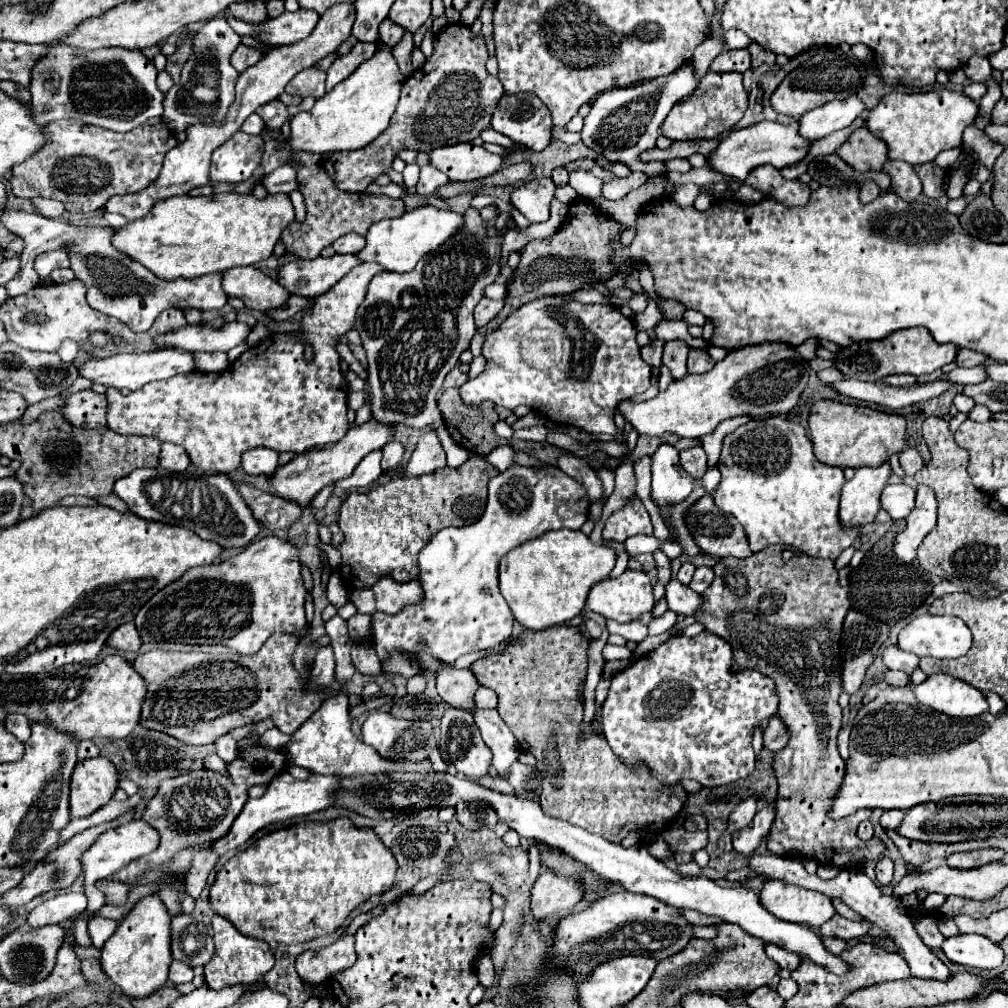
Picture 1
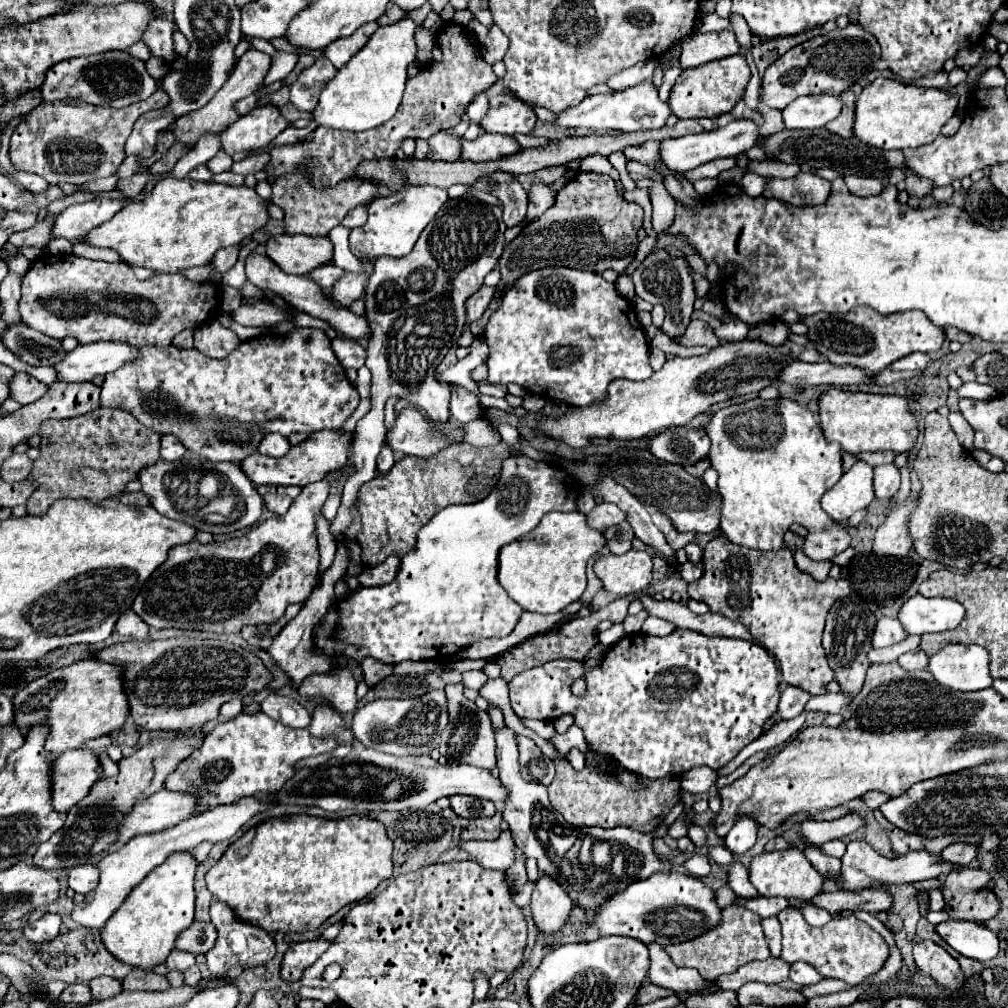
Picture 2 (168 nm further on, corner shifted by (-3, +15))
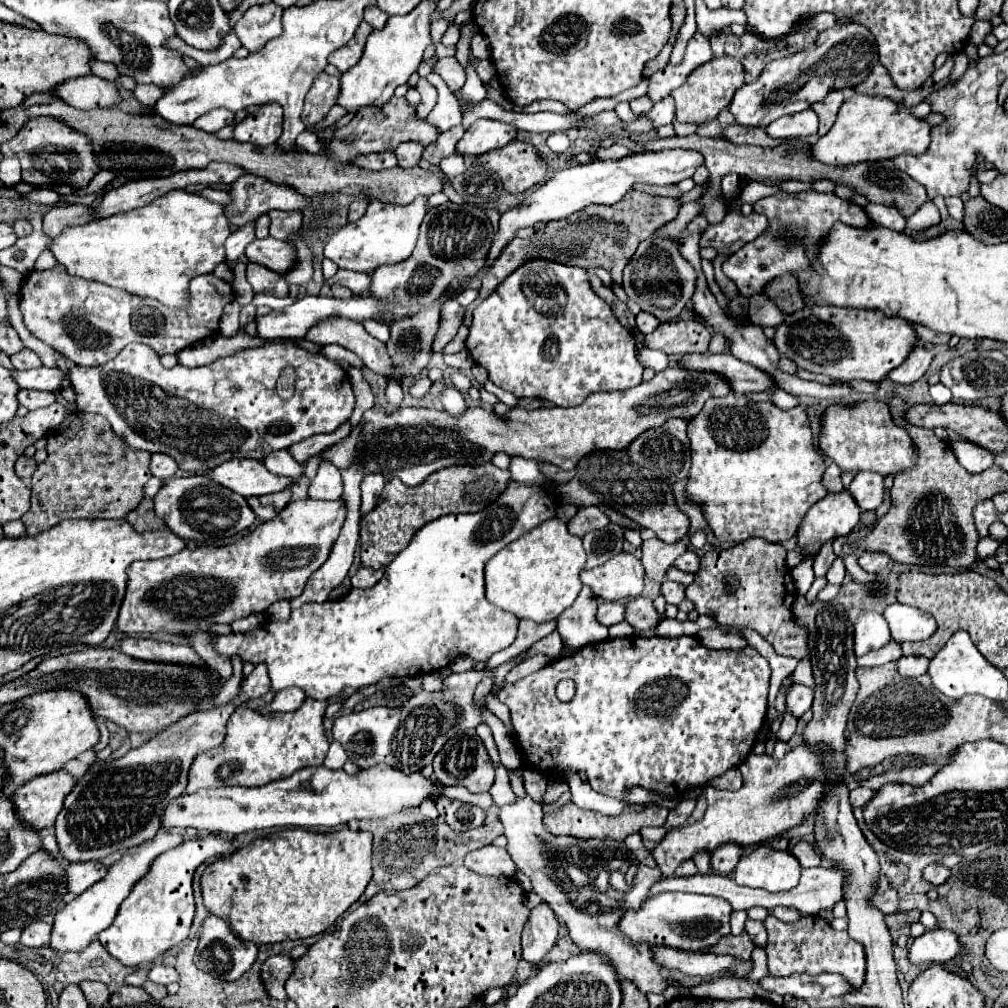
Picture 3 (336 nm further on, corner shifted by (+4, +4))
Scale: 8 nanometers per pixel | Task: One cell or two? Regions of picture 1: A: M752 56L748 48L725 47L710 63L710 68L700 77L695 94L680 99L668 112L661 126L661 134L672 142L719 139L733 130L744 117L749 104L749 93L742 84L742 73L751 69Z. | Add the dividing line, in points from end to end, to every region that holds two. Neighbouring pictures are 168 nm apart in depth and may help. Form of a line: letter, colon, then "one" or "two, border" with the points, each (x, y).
A: two, border (708, 71), (737, 71), (741, 74)

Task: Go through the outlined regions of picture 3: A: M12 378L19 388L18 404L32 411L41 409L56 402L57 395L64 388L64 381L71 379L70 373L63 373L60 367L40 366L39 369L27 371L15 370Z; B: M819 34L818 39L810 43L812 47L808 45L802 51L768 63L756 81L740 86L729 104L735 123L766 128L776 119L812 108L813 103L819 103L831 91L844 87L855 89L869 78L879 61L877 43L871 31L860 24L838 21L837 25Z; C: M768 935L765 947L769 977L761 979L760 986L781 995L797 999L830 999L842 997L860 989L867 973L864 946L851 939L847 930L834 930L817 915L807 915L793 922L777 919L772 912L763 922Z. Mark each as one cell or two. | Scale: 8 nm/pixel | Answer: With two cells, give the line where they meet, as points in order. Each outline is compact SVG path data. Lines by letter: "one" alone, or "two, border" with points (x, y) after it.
A: two, border (19, 389), (36, 388), (57, 394)
B: one
C: two, border (769, 976), (788, 976), (796, 972), (812, 975), (829, 972), (840, 974), (854, 989)

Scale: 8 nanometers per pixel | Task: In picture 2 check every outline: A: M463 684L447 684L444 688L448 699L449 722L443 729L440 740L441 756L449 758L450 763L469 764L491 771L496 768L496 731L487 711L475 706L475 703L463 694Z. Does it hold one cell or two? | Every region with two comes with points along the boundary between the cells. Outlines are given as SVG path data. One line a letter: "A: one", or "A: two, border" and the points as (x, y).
A: one

